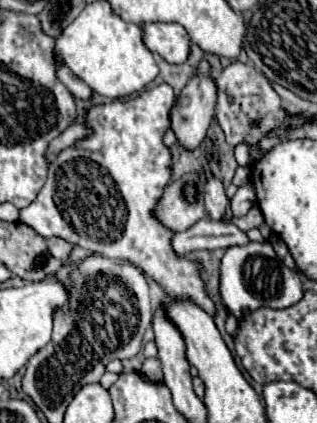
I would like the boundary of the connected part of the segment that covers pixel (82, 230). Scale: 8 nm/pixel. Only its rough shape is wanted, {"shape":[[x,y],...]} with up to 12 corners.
{"shape":[[169,85],[89,109],[21,221],[137,265],[211,317],[155,217]]}

